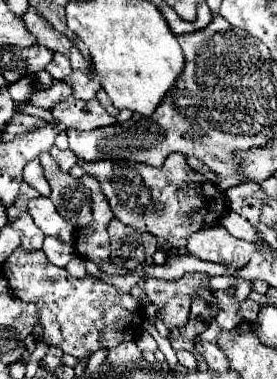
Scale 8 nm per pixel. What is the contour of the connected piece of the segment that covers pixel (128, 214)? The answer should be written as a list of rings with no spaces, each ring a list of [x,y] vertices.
[[[168,155],[162,167],[150,167],[146,163],[128,163],[128,161],[76,161],[90,177],[100,183],[102,193],[106,195],[114,215],[124,223],[134,227],[138,233],[148,231],[172,247],[186,247],[186,241],[192,233],[210,227],[220,221],[226,211],[224,197],[216,195],[214,199],[200,193],[200,189],[192,189],[188,183],[188,175],[194,175],[186,165],[184,155]]]

